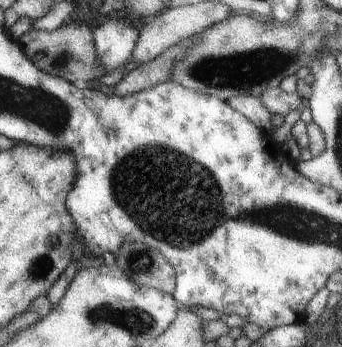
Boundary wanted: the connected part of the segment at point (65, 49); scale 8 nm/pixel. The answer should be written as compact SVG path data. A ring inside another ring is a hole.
M67 17L64 23L52 31L31 28L21 34L16 41L37 69L49 75L66 79L74 85L84 84L86 81L94 80L105 74L104 67L96 60L92 27L83 22L70 20Z

